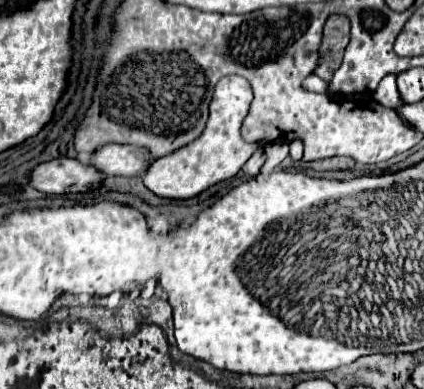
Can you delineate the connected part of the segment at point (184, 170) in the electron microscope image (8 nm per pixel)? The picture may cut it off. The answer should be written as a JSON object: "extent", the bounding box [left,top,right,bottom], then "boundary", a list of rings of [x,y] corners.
{"extent":[143,76,258,200],"boundary":[[[239,76],[221,78],[221,82],[217,82],[213,90],[209,118],[203,136],[167,156],[153,160],[153,164],[143,176],[143,184],[161,198],[177,200],[177,198],[193,198],[203,190],[207,190],[209,186],[233,178],[258,147],[257,143],[247,143],[239,134],[243,118],[249,112],[251,98],[253,90],[245,78]]]}

